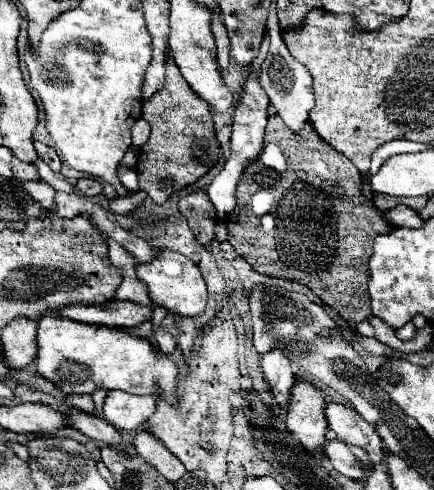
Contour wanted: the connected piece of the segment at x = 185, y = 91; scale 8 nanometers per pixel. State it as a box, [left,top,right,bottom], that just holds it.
[137,55,219,203]

